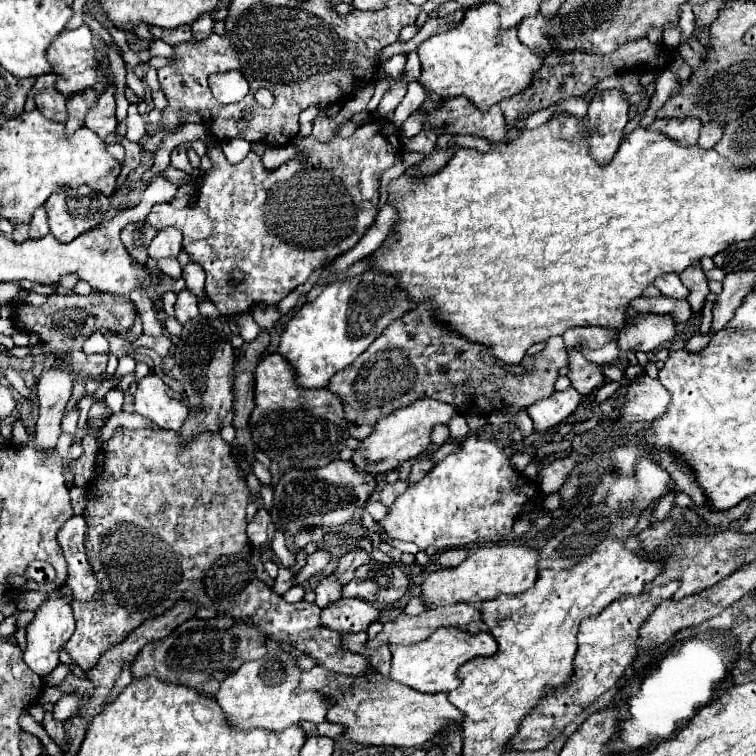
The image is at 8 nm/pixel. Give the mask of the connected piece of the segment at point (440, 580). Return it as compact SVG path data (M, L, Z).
M516 542L508 544L494 544L486 548L478 548L470 554L460 566L456 568L438 568L436 572L428 574L422 582L420 600L426 608L440 608L446 604L460 604L460 602L484 602L492 600L500 594L522 594L536 582L538 552Z

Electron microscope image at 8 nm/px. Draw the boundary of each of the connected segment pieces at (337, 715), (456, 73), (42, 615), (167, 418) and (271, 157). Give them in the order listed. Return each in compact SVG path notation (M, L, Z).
M322 666L302 672L298 692L318 692L328 702L326 720L344 726L344 738L360 746L398 746L418 748L434 738L450 720L462 722L462 714L448 702L448 694L420 694L404 684L398 684L382 674L360 678L334 676Z
M494 2L470 8L458 26L422 42L418 56L422 62L420 84L426 90L442 98L466 96L480 110L488 110L504 98L526 90L534 72L542 66L542 58L520 44L516 30L500 30L498 4Z
M54 592L48 596L48 600L42 602L42 606L36 610L34 620L28 624L28 646L24 650L24 662L42 678L46 678L58 664L58 650L66 644L66 640L72 636L76 624L70 600L62 592Z
M150 374L138 382L138 390L134 394L134 412L146 420L152 420L160 428L176 432L188 416L188 408L166 394L166 384L156 374Z
M288 144L288 146L270 146L266 150L266 154L262 156L262 164L266 168L274 170L274 168L280 168L288 160L296 160L298 156L300 156L300 152L292 144Z

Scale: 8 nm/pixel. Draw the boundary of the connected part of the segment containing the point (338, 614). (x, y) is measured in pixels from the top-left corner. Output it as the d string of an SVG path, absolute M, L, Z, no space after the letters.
M340 598L322 608L320 616L320 624L324 628L336 630L340 634L368 630L374 620L378 620L378 610L360 598Z

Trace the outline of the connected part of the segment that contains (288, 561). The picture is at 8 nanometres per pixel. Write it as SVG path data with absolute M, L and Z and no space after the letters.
M279 530L276 531L271 546L283 566L289 568L294 566L296 563L294 555L287 549L285 543L281 542L281 532Z

